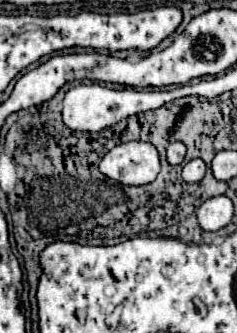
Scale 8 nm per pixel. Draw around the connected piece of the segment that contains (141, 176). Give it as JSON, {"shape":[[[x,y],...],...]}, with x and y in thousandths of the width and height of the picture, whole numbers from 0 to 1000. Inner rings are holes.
{"shape":[[[540,423],[489,435],[430,471],[422,514],[515,556],[641,550],[675,514],[667,453],[616,423]]]}

